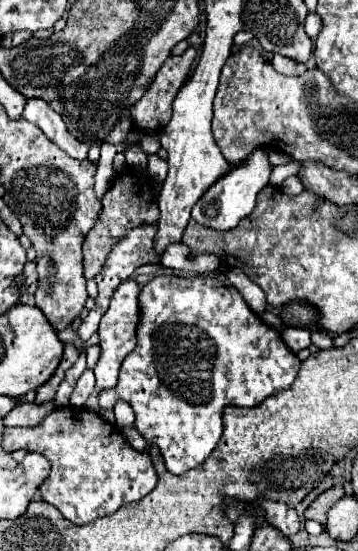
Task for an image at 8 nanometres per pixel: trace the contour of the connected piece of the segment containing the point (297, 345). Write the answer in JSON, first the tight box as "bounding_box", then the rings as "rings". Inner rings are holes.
{"bounding_box":[282,327,310,353],"rings":[[[288,327],[282,331],[284,341],[288,343],[288,347],[298,353],[300,349],[310,347],[310,331],[308,329],[298,329],[298,327]]]}

